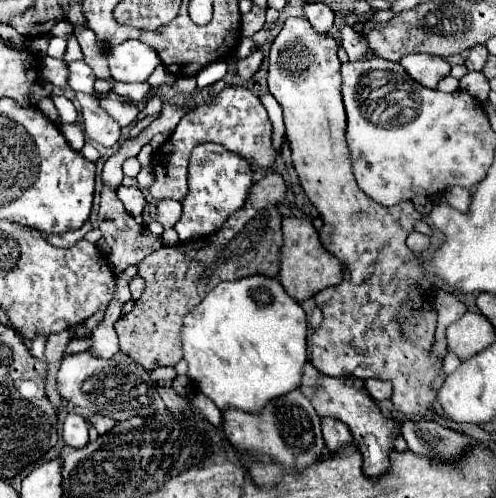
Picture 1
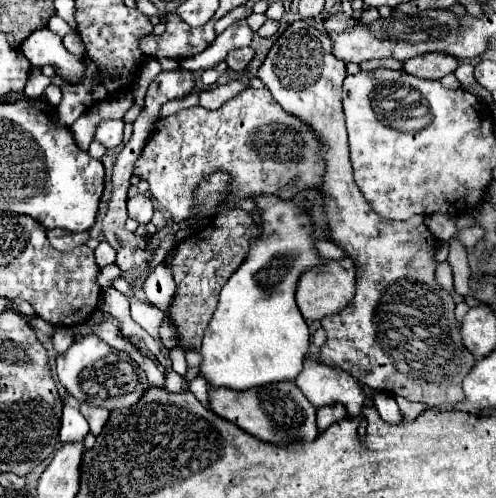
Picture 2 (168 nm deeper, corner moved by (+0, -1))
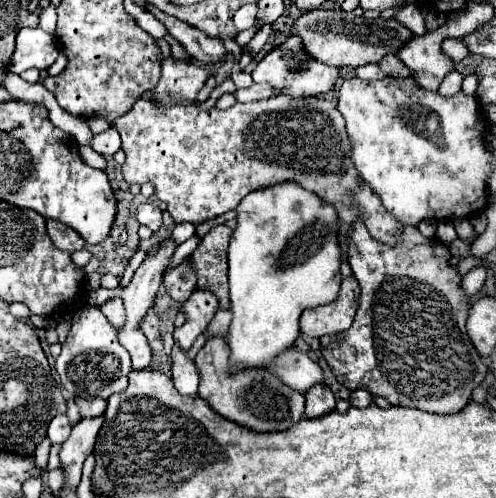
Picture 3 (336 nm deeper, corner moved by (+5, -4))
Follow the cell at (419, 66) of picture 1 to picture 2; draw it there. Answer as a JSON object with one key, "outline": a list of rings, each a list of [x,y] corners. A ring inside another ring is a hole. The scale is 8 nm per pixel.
{"outline":[[[424,54],[404,62],[404,70],[416,78],[440,80],[458,68],[458,60],[450,54]]]}

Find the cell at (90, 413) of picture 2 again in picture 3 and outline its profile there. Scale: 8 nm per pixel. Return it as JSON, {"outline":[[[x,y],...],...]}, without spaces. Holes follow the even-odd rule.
{"outline":[[[95,397],[91,401],[85,401],[85,399],[75,399],[77,407],[79,407],[79,413],[81,413],[81,419],[93,419],[93,417],[101,417],[105,413],[105,401]]]}

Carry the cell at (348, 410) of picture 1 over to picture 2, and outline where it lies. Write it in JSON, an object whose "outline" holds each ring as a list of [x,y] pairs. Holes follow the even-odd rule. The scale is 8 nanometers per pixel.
{"outline":[[[304,360],[302,372],[296,376],[294,384],[302,394],[316,406],[344,404],[350,416],[360,416],[364,404],[364,392],[360,384],[342,368],[326,366],[318,360]]]}

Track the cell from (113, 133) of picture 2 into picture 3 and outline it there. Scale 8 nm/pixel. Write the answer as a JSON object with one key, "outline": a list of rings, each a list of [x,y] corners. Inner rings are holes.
{"outline":[[[109,127],[107,131],[103,131],[103,133],[99,133],[99,135],[93,137],[91,147],[93,147],[97,153],[105,155],[105,157],[107,157],[107,155],[113,155],[113,153],[117,153],[117,151],[121,149],[119,133],[117,133],[113,127]]]}

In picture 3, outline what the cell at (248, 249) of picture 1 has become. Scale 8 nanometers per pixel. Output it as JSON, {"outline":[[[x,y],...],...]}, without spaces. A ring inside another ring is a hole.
{"outline":[[[227,225],[213,227],[193,251],[191,267],[197,275],[197,289],[211,291],[217,301],[219,309],[229,307],[229,293],[227,293],[227,245],[233,235],[233,229]]]}

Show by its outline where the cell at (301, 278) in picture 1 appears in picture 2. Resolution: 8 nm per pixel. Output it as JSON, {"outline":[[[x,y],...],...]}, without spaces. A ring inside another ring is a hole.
{"outline":[[[344,258],[340,262],[326,260],[322,272],[306,272],[300,278],[298,290],[296,290],[296,302],[306,320],[322,320],[324,316],[332,316],[336,312],[342,312],[354,298],[356,292],[356,274],[354,274],[354,262],[350,258]]]}

